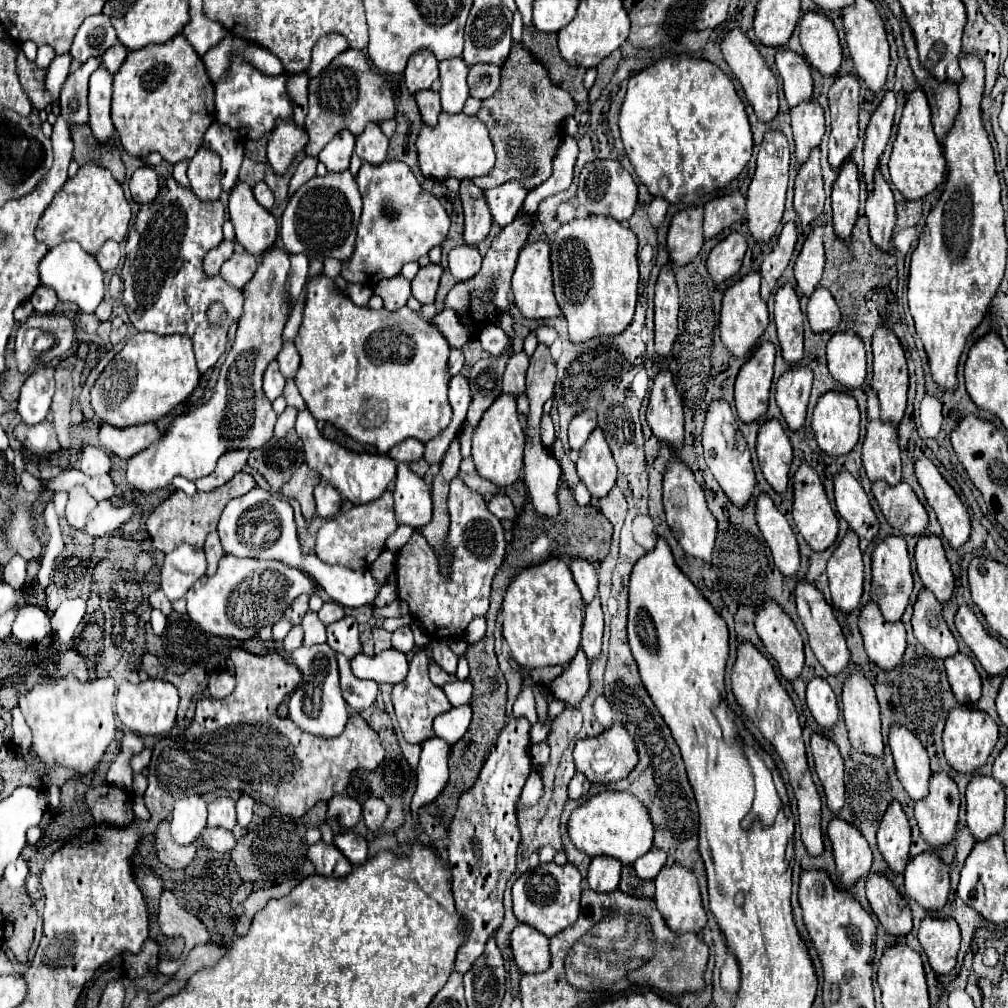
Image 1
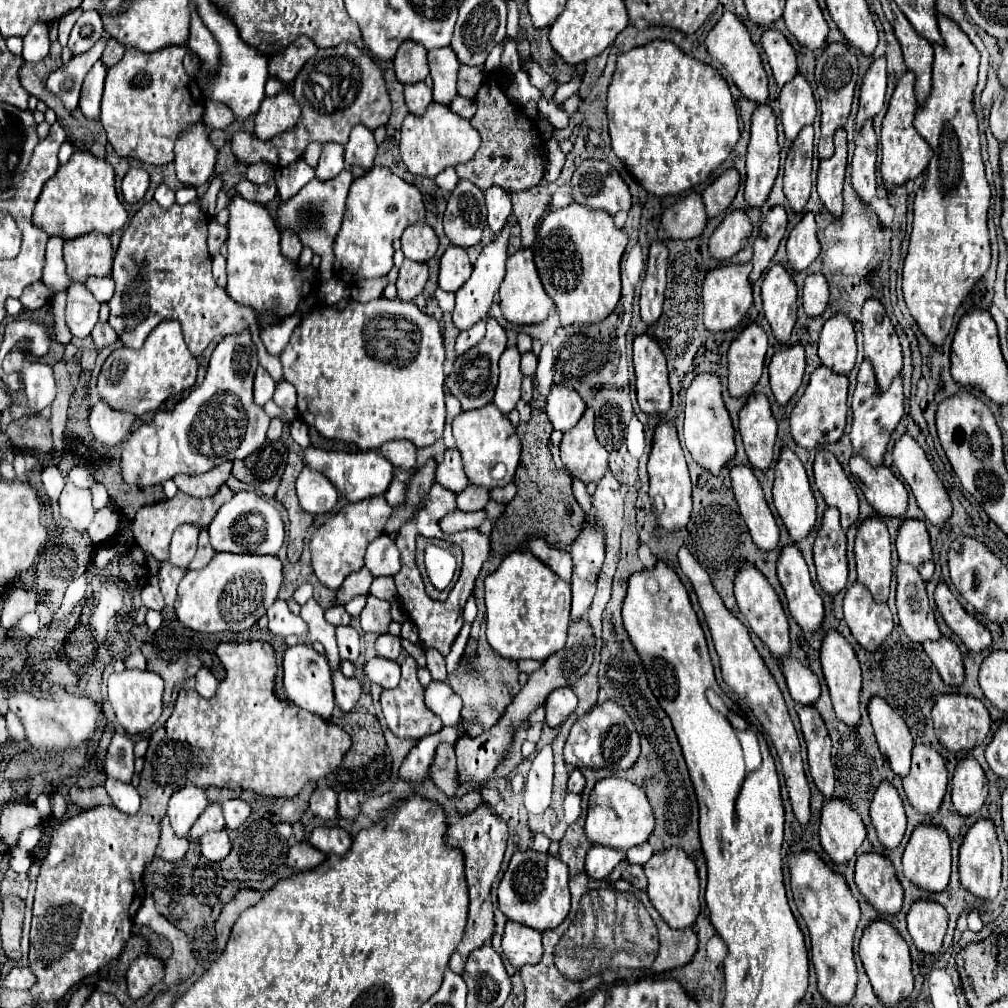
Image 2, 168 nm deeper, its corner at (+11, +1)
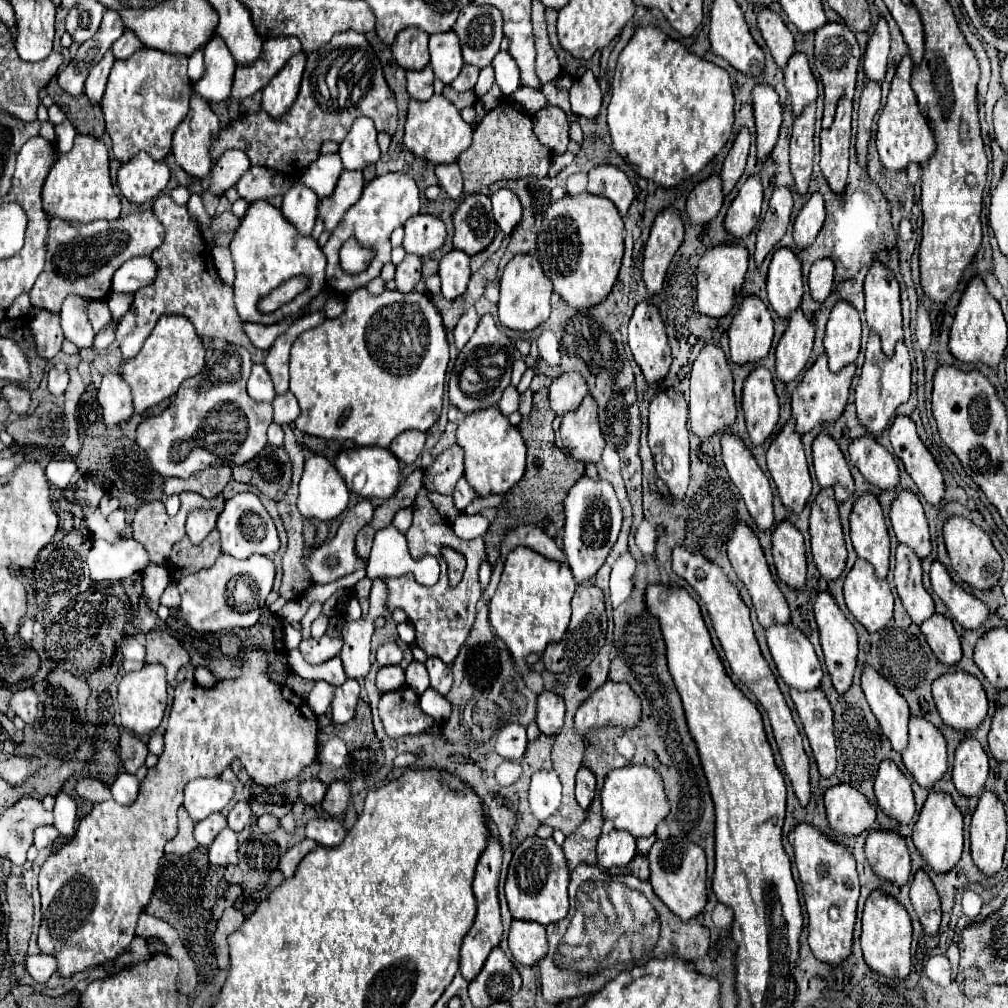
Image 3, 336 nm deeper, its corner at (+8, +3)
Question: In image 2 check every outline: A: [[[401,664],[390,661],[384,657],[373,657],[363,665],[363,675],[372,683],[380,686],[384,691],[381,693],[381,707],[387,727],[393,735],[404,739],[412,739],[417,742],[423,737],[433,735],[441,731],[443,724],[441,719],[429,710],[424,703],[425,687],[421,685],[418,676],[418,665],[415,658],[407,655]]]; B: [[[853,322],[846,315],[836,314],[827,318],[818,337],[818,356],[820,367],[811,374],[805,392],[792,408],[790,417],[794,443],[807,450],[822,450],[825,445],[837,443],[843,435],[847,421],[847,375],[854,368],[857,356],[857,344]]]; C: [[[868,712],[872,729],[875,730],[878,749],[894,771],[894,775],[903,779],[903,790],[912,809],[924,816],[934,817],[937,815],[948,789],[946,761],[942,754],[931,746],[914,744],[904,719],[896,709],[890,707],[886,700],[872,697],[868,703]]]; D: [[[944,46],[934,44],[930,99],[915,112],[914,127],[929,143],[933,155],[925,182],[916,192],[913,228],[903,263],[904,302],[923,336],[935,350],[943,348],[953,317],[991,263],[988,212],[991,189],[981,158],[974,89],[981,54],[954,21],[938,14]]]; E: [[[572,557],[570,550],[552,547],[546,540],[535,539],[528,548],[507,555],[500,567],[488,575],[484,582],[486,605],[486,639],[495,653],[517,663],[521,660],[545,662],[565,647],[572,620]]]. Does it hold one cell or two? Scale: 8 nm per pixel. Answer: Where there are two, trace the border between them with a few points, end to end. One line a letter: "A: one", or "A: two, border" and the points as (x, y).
A: two, border (400, 664), (399, 682), (393, 688), (386, 688), (384, 690)
B: two, border (820, 364), (833, 371), (846, 376)
C: two, border (914, 744), (911, 750), (909, 770), (902, 778)
D: one
E: two, border (527, 549), (548, 566), (569, 583)

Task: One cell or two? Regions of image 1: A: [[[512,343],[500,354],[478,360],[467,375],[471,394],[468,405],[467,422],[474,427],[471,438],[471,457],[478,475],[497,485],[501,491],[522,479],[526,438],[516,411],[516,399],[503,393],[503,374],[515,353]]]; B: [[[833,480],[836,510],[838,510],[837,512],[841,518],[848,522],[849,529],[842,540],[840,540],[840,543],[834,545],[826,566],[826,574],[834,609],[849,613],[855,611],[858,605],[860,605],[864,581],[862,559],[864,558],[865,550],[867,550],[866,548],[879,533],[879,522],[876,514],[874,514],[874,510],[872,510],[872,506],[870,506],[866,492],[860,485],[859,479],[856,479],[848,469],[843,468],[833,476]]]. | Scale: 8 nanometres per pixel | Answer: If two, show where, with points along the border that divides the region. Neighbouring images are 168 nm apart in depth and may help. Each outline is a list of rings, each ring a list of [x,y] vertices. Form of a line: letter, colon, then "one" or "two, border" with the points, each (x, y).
A: two, border (502, 392), (483, 412), (475, 427)
B: two, border (849, 529), (852, 529), (858, 536), (858, 547), (863, 552)

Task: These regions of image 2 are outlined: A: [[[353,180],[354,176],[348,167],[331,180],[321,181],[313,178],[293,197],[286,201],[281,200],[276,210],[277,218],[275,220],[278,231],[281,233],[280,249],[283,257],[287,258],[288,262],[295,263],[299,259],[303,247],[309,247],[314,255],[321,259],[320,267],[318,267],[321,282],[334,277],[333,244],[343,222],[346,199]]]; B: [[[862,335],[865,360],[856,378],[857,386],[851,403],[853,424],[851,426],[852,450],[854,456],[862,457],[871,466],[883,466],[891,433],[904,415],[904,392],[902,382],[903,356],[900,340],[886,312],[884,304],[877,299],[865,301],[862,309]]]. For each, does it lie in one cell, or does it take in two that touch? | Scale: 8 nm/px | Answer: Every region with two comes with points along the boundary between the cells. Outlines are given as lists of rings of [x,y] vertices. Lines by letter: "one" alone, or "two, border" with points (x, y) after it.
A: two, border (280, 232), (285, 229), (290, 230), (303, 246)
B: two, border (866, 359), (873, 369), (876, 389), (878, 391), (883, 391), (898, 375), (900, 376)

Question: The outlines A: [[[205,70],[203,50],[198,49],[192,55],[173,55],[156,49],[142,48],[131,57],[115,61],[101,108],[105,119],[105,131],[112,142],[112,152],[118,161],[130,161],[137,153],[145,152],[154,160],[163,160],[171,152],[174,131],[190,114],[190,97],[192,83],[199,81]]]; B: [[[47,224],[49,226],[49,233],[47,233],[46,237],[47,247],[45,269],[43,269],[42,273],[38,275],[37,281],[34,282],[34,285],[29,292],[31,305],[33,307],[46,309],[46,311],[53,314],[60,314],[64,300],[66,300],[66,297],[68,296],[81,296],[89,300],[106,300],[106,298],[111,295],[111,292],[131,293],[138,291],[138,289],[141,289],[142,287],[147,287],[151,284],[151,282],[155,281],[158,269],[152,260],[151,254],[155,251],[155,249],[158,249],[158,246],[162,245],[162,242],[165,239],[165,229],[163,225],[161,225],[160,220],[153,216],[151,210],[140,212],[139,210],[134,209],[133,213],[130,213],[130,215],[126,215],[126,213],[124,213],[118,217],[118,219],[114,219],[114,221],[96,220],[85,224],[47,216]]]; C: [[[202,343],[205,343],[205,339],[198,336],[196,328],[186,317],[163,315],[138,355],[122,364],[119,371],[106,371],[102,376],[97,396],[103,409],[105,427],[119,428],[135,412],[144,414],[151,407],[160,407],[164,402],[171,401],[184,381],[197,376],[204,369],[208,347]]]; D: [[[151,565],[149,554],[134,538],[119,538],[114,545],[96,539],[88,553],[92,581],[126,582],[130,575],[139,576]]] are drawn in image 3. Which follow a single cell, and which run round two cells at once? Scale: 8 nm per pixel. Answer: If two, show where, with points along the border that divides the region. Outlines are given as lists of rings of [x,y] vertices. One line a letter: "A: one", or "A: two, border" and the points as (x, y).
A: two, border (188, 56), (186, 71), (191, 83)
B: two, border (150, 254), (133, 256), (126, 260), (113, 273), (110, 286), (111, 291)
C: two, border (119, 371), (130, 389), (132, 408), (135, 411)
D: one

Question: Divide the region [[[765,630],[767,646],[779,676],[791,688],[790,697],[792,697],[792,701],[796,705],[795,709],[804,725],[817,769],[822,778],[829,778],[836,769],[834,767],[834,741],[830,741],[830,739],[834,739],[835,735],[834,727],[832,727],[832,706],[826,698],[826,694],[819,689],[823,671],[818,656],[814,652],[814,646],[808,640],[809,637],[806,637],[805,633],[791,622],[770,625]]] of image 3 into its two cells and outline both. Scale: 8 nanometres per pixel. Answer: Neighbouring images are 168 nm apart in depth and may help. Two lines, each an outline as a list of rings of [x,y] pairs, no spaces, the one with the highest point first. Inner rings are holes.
[[[791,622],[786,624],[774,624],[770,627],[765,628],[766,630],[766,641],[772,659],[776,664],[776,669],[779,676],[784,679],[786,685],[790,688],[800,690],[812,690],[820,687],[821,680],[823,678],[822,667],[818,656],[814,652],[814,646],[808,640],[805,633],[795,627]]]
[[[819,688],[812,690],[790,689],[790,697],[804,725],[810,741],[813,759],[822,778],[834,773],[834,727],[832,727],[832,706],[826,694]]]

